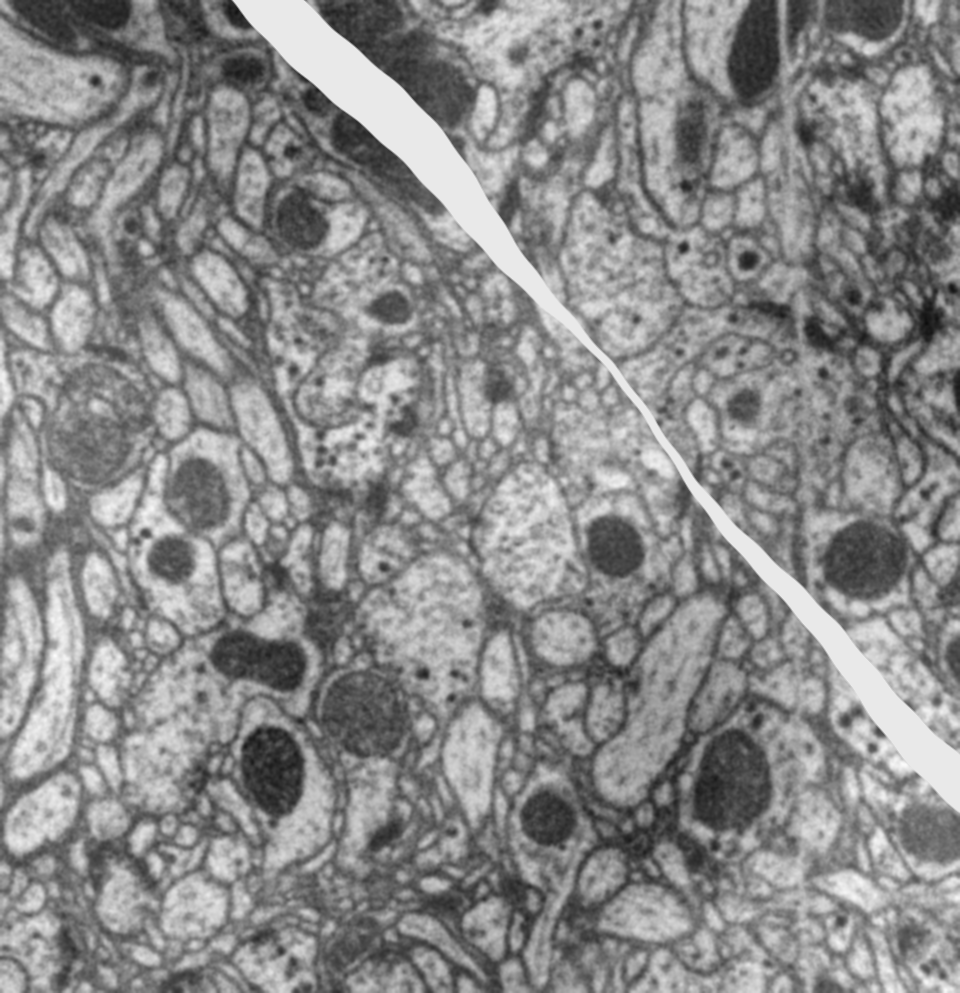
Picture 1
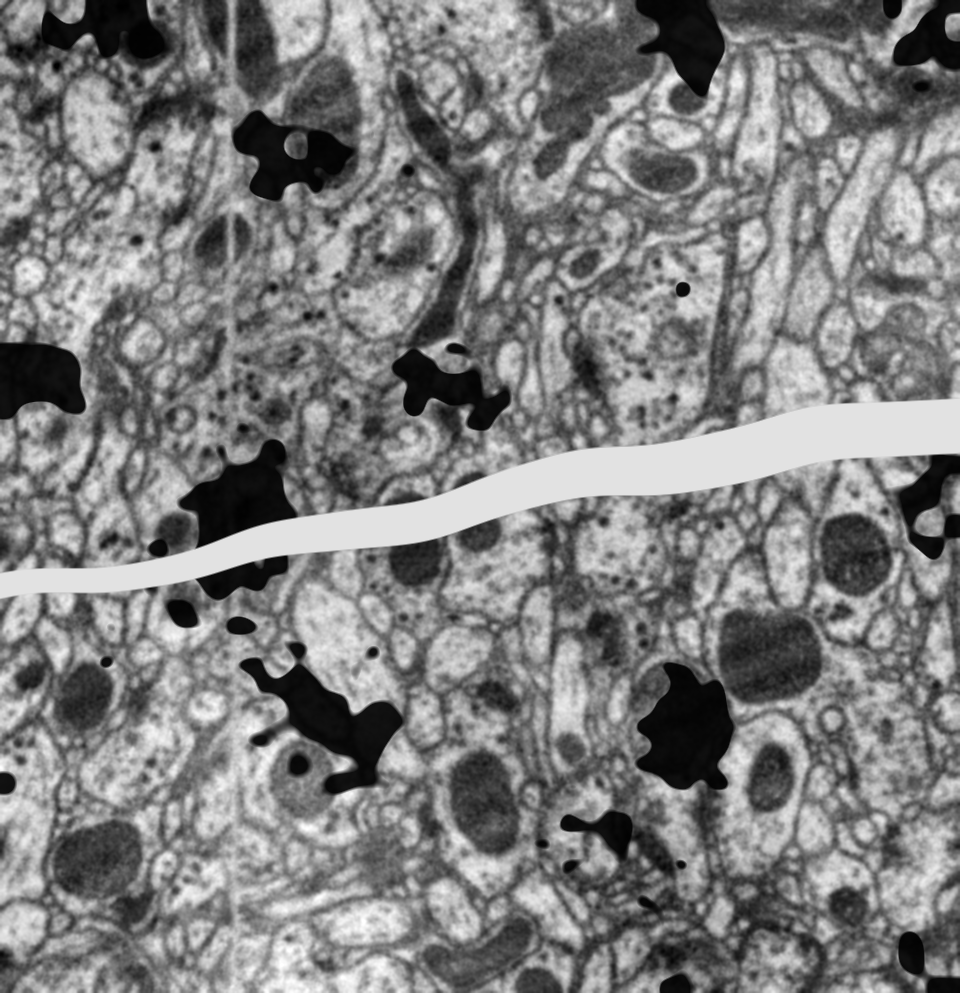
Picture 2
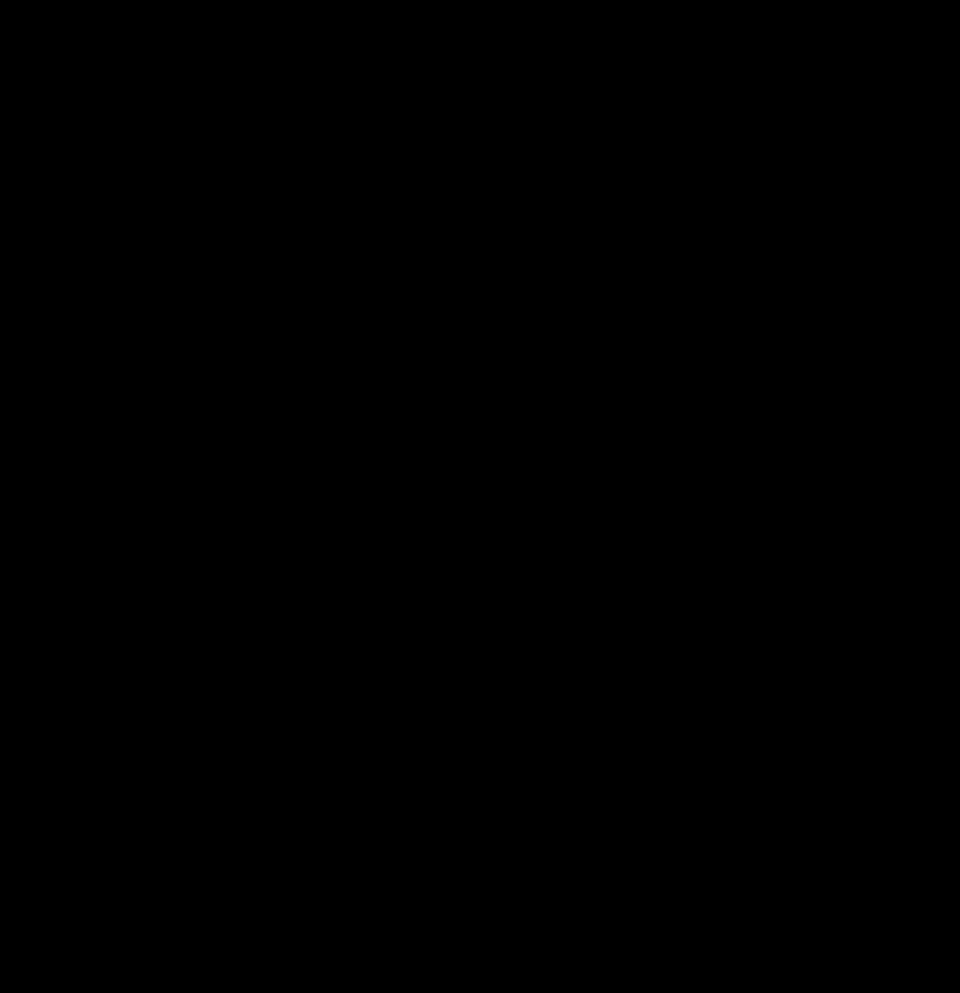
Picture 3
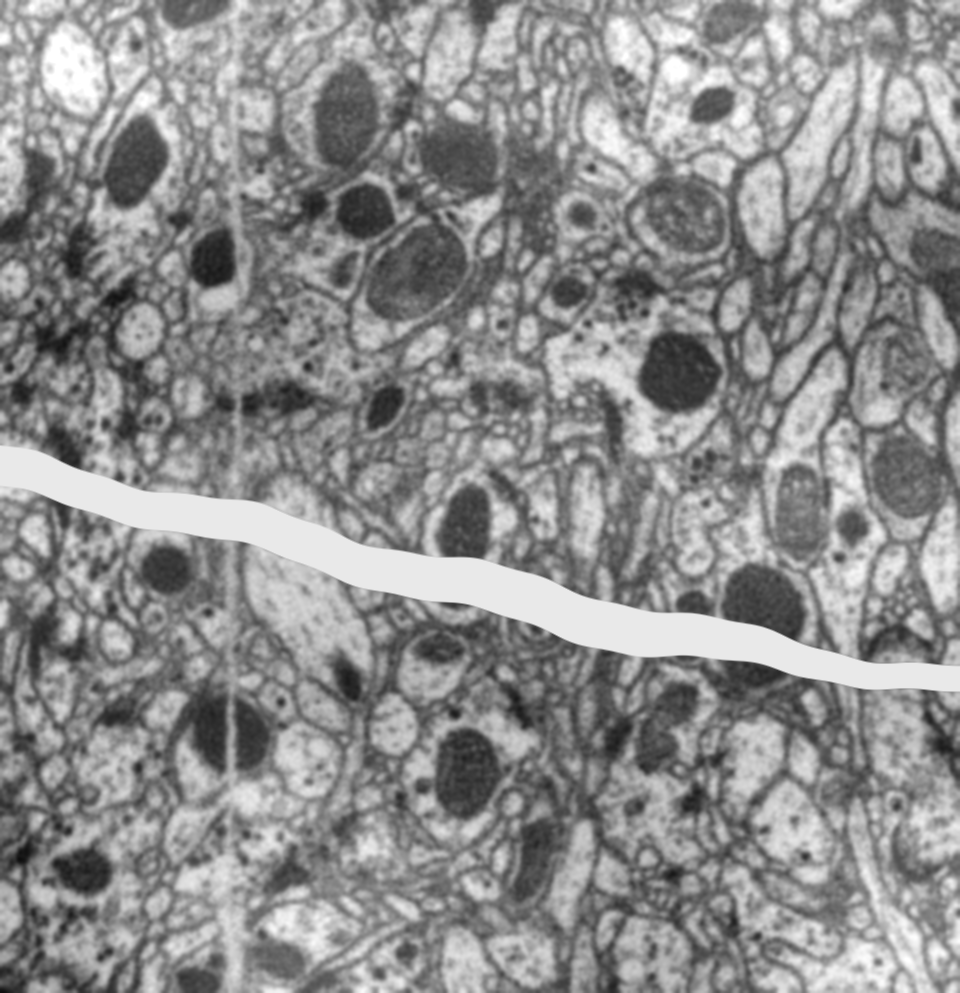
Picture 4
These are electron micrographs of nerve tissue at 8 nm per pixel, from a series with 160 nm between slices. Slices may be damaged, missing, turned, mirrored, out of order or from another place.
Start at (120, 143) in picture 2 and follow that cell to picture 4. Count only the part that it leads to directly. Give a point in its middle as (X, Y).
(72, 71)

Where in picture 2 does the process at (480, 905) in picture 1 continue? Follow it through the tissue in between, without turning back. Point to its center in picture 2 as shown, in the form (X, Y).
(536, 894)

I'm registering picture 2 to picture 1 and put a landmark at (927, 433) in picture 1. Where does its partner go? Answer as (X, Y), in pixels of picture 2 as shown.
(112, 457)

